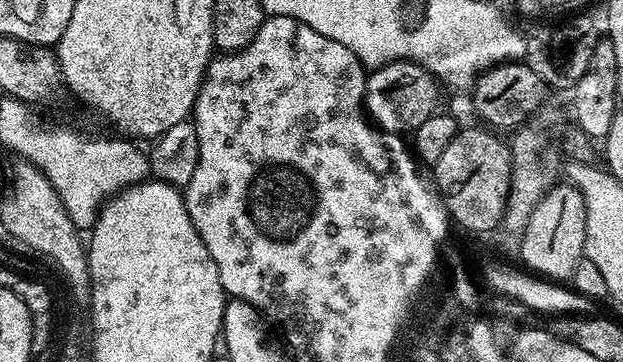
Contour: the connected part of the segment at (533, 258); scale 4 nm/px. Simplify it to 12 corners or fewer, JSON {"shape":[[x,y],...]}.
{"shape":[[567,181],[538,201],[519,262],[571,280],[585,258],[586,201]]}

